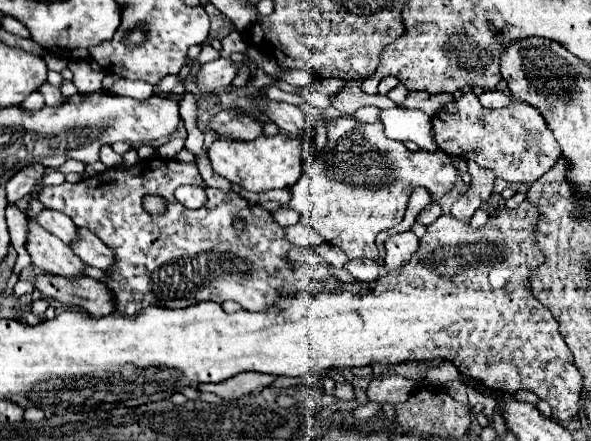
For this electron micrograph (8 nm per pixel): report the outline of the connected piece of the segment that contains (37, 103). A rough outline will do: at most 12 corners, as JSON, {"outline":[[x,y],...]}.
{"outline":[[40,92],[32,94],[20,104],[30,112],[44,108]]}

